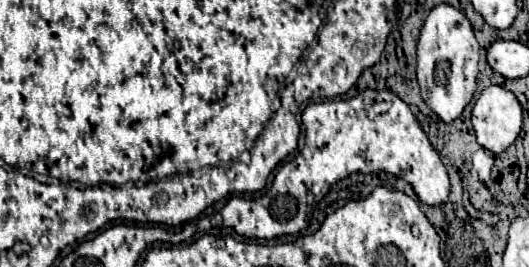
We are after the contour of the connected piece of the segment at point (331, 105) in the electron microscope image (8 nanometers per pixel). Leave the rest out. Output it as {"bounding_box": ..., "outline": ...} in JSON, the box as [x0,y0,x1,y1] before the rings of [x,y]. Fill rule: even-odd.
{"bounding_box":[224,90,450,240],"outline":[[[384,90],[382,100],[388,100],[388,110],[374,116],[366,114],[366,104],[360,94],[348,100],[310,102],[302,112],[302,122],[306,126],[306,144],[302,152],[278,170],[272,188],[264,196],[256,200],[240,198],[244,208],[224,216],[224,224],[236,230],[242,226],[244,230],[250,230],[246,236],[264,240],[284,234],[300,234],[308,226],[316,202],[324,198],[332,184],[352,172],[390,172],[406,180],[422,202],[430,206],[446,202],[450,192],[448,172],[418,118],[394,92]],[[246,204],[252,204],[252,208],[246,208]]]}

